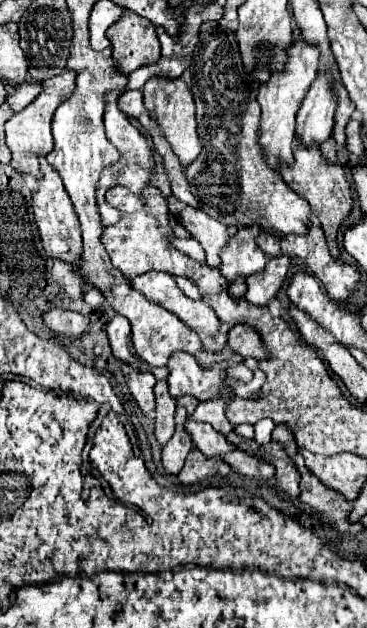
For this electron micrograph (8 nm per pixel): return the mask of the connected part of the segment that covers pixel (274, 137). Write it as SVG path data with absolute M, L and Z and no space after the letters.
M294 38L294 46L290 48L290 62L286 62L286 70L282 74L274 74L266 86L260 86L258 90L258 104L262 108L262 128L260 128L260 144L264 148L266 158L270 164L278 164L284 160L286 164L294 162L294 120L296 112L300 108L302 98L306 96L312 80L318 74L318 46L310 44L302 38Z

